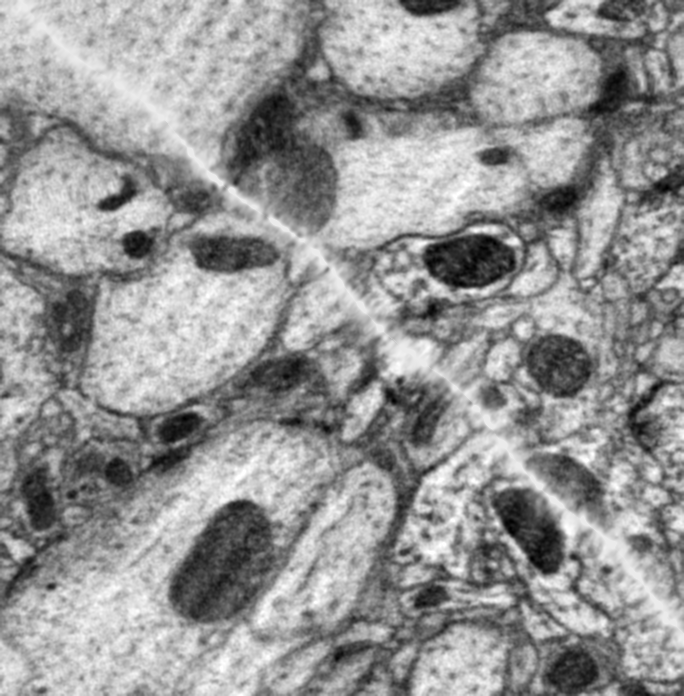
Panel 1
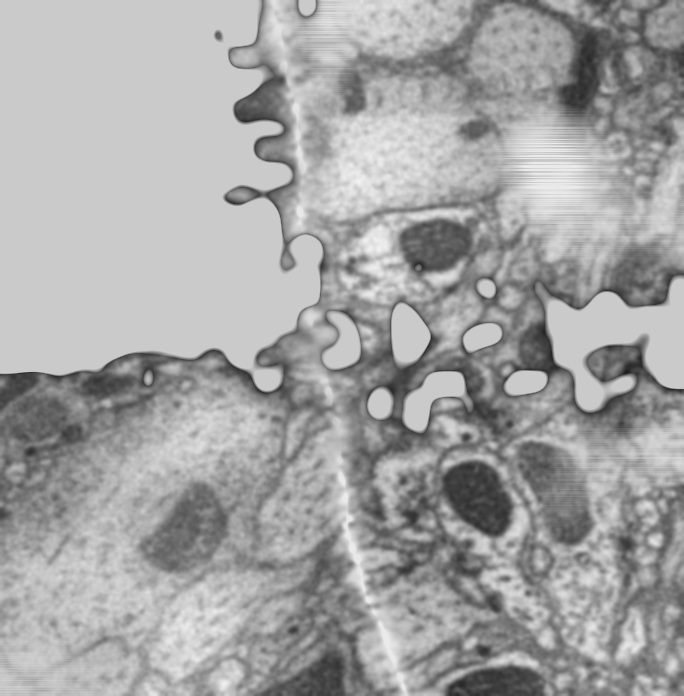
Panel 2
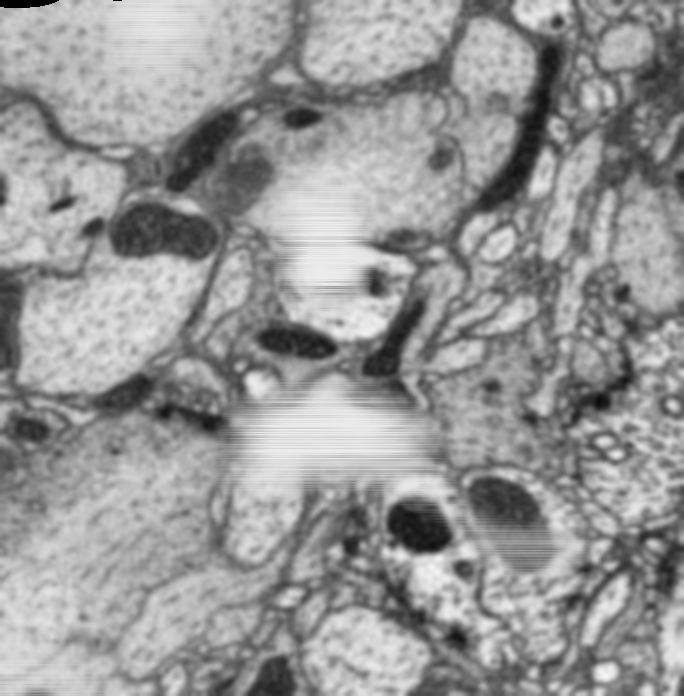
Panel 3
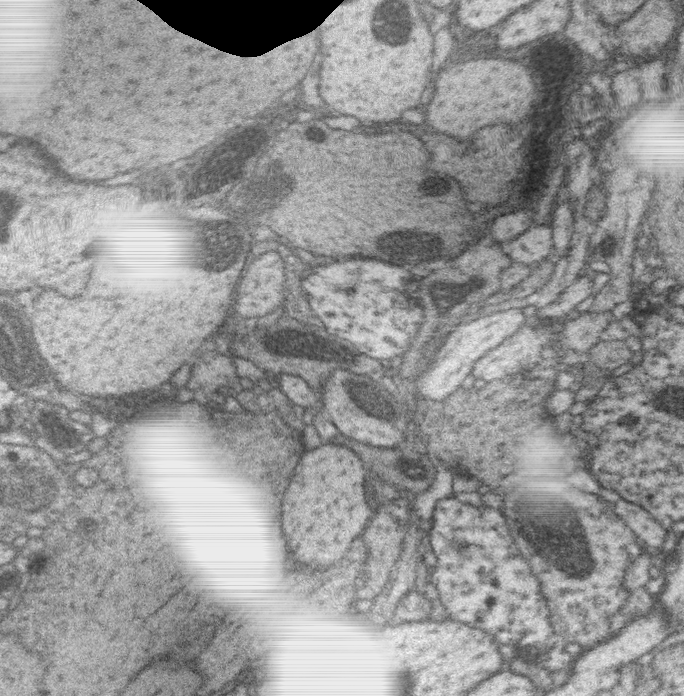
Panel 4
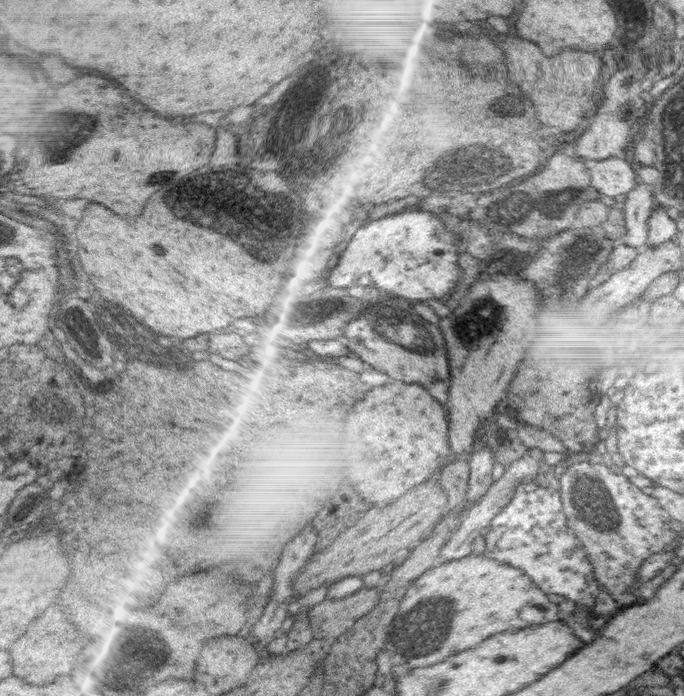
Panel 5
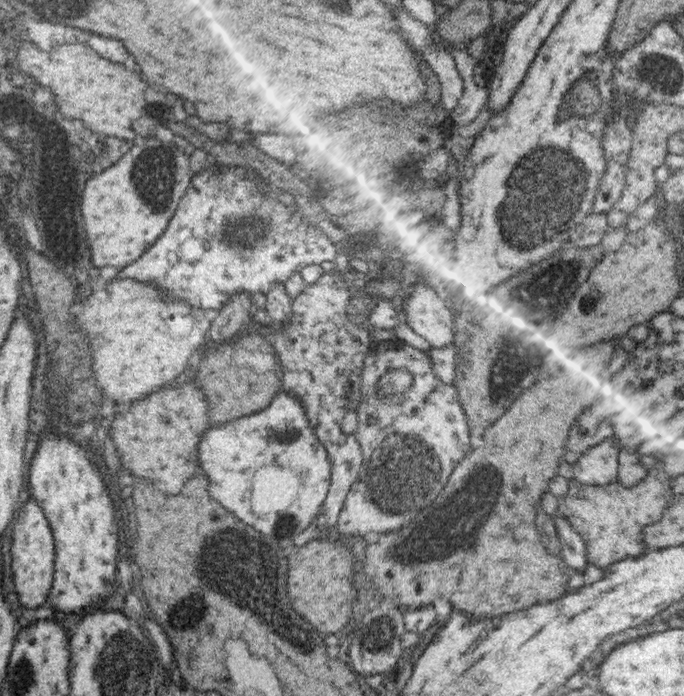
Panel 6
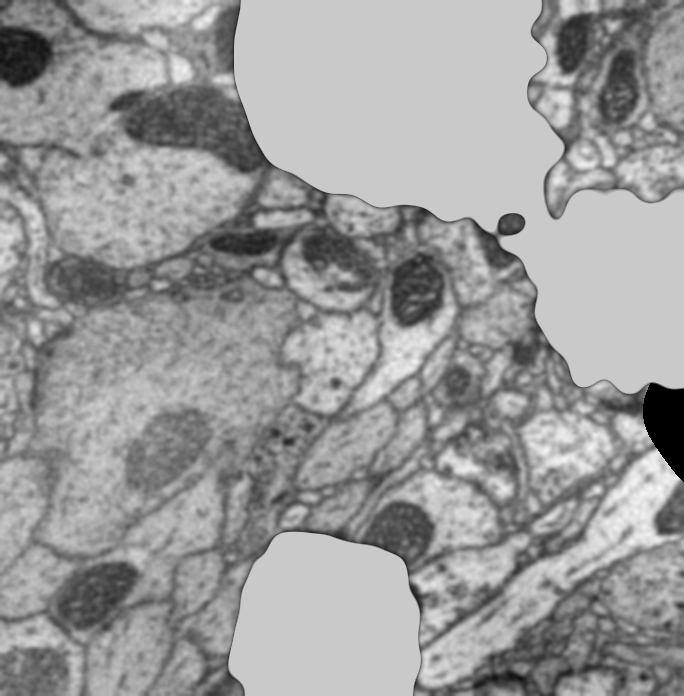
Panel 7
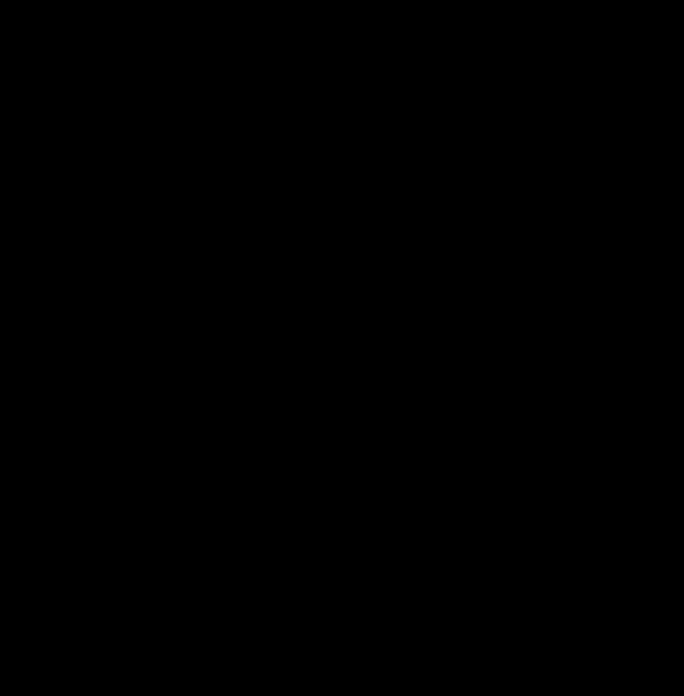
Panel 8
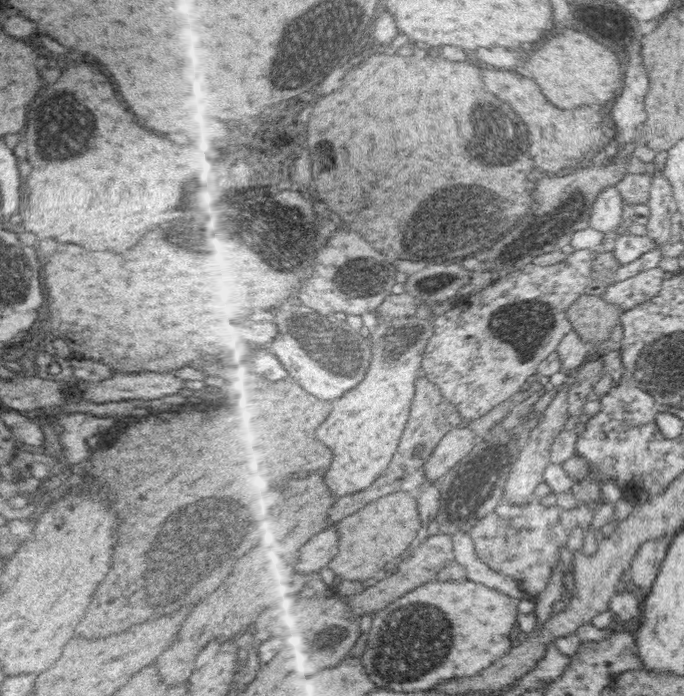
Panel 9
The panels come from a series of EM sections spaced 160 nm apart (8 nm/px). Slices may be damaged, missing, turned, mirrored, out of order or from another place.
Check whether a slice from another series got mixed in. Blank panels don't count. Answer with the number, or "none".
6

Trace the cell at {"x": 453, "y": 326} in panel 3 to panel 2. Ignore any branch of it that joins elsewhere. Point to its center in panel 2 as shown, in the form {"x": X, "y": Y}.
{"x": 554, "y": 246}

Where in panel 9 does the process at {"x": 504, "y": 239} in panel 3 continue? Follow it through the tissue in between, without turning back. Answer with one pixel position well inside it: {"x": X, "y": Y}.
{"x": 608, "y": 214}

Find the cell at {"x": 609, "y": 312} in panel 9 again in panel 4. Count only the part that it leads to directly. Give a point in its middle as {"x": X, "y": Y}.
{"x": 608, "y": 355}

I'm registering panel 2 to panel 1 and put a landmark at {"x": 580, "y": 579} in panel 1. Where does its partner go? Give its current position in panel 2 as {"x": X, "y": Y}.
{"x": 524, "y": 547}

